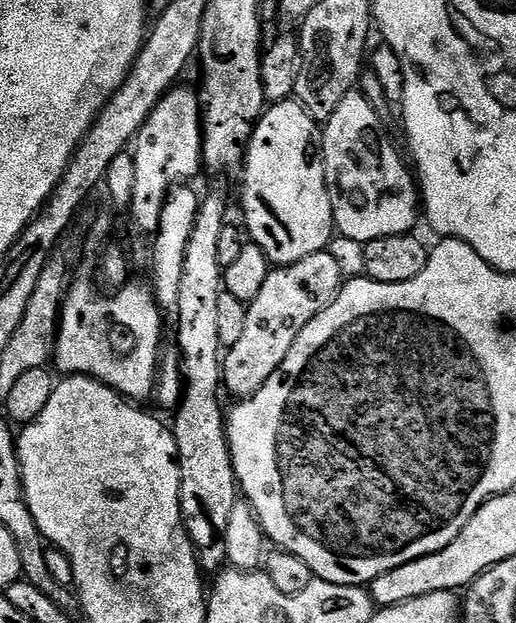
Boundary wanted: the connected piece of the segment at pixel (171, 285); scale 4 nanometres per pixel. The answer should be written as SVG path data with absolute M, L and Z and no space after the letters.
M176 186L168 193L163 205L159 225L153 236L152 247L152 281L153 298L161 311L167 328L175 328L179 314L179 288L182 281L182 267L185 266L186 243L189 242L193 230L194 219L200 210L200 195L190 189L191 186Z

